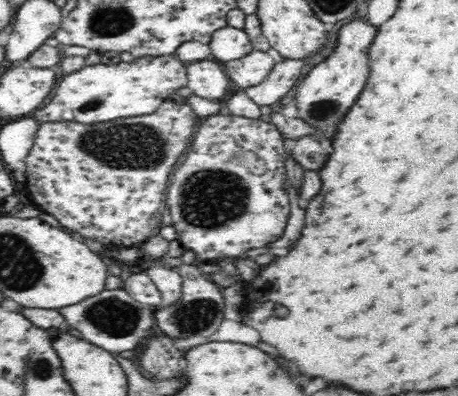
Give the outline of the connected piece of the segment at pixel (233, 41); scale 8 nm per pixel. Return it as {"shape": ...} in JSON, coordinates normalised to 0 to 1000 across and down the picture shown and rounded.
{"shape":[[[504,66],[472,78],[454,114],[465,141],[485,162],[555,129],[539,86]]]}

